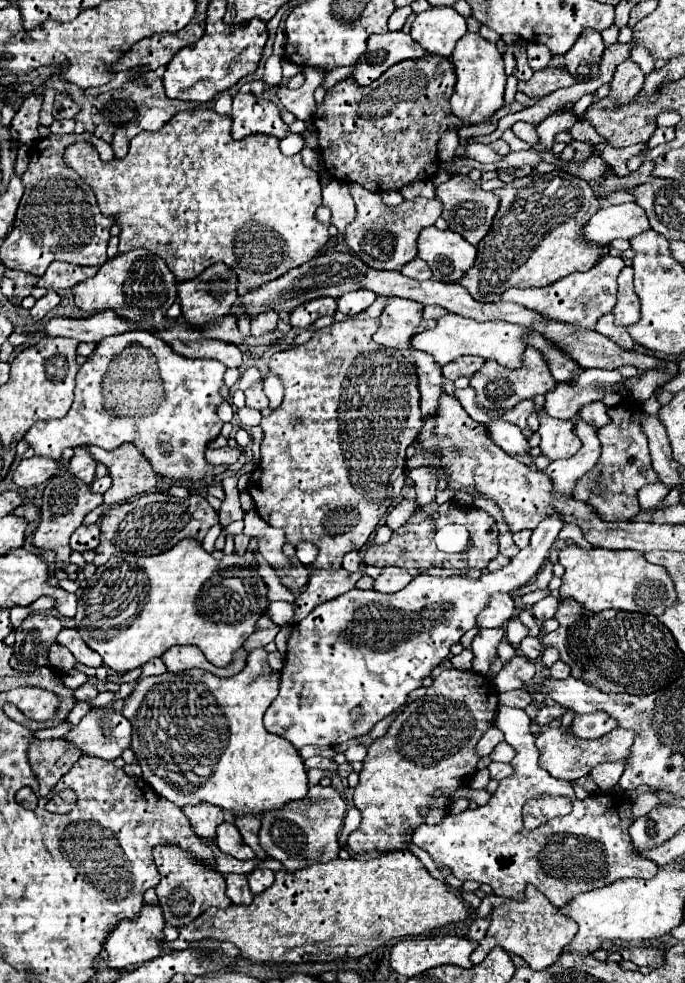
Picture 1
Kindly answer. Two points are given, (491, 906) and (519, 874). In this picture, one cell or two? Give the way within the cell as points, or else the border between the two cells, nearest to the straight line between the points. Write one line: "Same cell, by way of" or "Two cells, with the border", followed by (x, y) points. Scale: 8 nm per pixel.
Two cells, with the border (493, 895), (522, 901), (525, 899), (527, 885), (534, 885), (559, 909)

